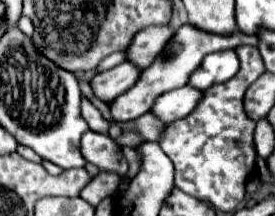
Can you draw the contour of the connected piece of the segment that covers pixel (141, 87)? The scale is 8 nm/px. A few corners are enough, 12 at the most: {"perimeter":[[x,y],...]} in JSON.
{"perimeter":[[182,25],[134,87],[110,103],[116,121],[144,115],[154,99],[188,83],[204,55],[256,45]]}

